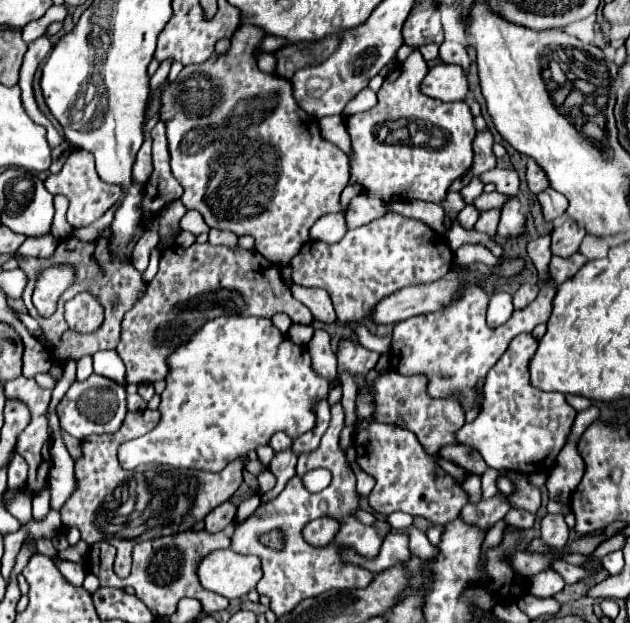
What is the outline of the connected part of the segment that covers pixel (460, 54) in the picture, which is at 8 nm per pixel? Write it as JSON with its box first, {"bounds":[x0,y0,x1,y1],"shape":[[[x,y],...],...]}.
{"bounds":[439,41,471,69],"shape":[[[443,41],[443,43],[441,43],[441,47],[439,47],[439,57],[441,57],[441,61],[445,61],[445,63],[457,63],[457,65],[461,65],[463,69],[467,69],[469,63],[471,63],[471,57],[469,57],[465,45],[453,43],[453,41]]]}

